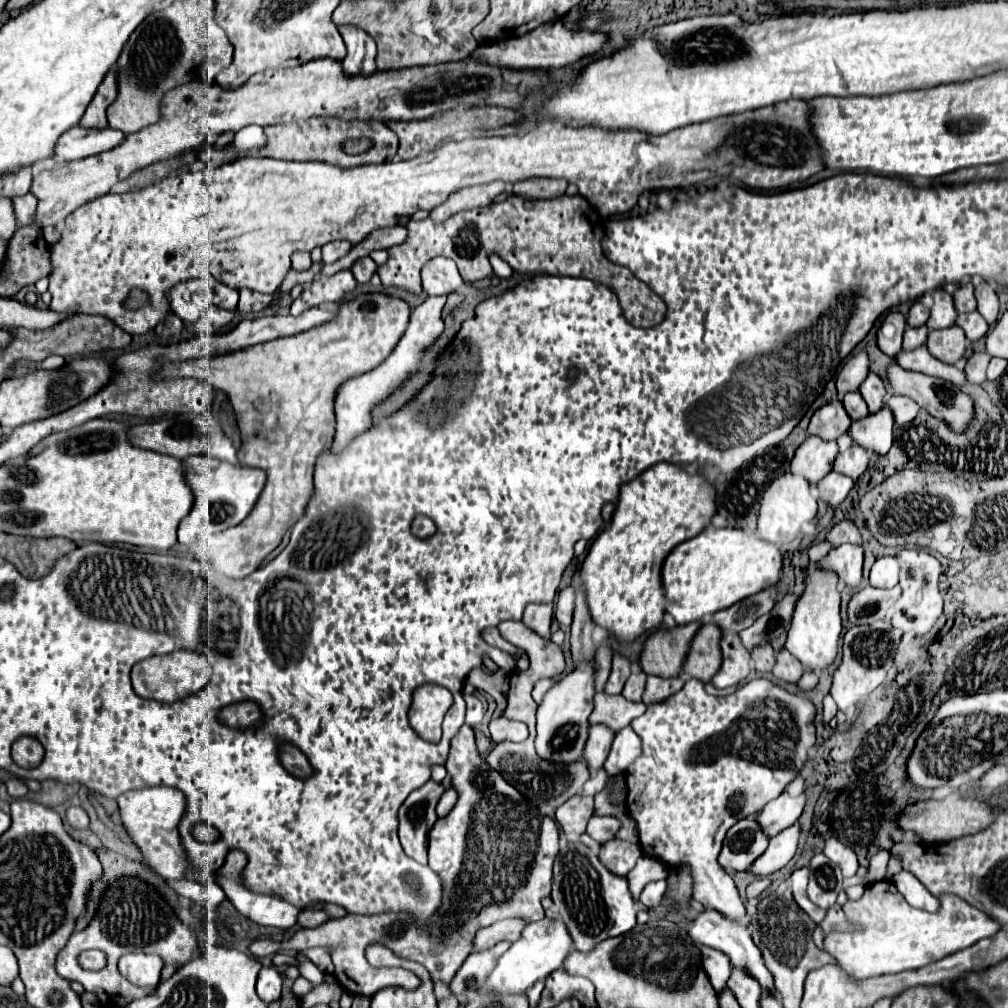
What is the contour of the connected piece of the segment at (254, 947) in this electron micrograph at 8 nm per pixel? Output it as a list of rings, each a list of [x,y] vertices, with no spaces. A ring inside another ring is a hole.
[[[257,939],[251,943],[251,953],[257,957],[265,957],[265,955],[275,955],[277,953],[277,943],[273,943],[271,939]]]

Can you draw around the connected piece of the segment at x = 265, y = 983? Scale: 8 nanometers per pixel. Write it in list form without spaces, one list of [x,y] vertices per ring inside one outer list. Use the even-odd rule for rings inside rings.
[[[263,967],[257,977],[257,993],[265,1003],[273,1003],[281,999],[283,979],[275,967]]]

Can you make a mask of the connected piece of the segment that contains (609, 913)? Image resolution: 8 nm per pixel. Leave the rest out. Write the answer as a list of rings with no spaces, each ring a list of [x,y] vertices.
[[[567,843],[561,849],[553,867],[553,887],[551,899],[579,951],[591,951],[599,941],[617,937],[635,927],[637,903],[631,897],[627,879],[607,871],[597,855],[583,843]]]

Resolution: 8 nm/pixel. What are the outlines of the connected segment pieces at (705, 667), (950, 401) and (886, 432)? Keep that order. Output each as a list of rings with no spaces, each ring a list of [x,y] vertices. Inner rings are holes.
[[[705,623],[703,629],[699,629],[699,637],[691,643],[683,671],[707,683],[721,667],[721,637],[723,631],[715,623]]]
[[[891,361],[891,365],[887,367],[887,389],[891,389],[893,395],[907,395],[907,397],[915,399],[929,415],[933,415],[937,419],[943,419],[947,423],[949,431],[955,433],[955,435],[967,433],[967,429],[971,427],[971,423],[977,417],[971,397],[967,393],[963,393],[959,387],[955,387],[953,383],[947,383],[943,379],[925,375],[925,373],[905,371],[895,361]]]
[[[883,405],[881,411],[871,413],[859,421],[853,421],[849,433],[859,445],[883,455],[891,449],[893,425],[895,425],[893,411],[887,405]]]

